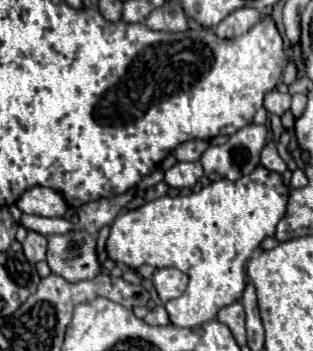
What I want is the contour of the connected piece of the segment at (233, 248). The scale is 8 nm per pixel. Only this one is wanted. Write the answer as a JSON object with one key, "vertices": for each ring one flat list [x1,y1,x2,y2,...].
{"vertices":[[258,166,252,174,242,176,234,182,218,180,202,188,200,192,192,192,188,196,162,196,152,202,142,204,140,208,122,212,116,222,110,226,110,236,106,240,108,258,116,264,124,264,132,270,140,268,142,264,154,268,176,266,178,270,188,274,186,294,166,302,166,312,170,322,180,328,198,328,216,318,218,310,236,302,242,296,246,286,244,282,244,262,252,256,258,244,266,236,274,236,278,220,286,214,286,200,288,188,282,184,282,176,278,172,268,172,266,168]]}

